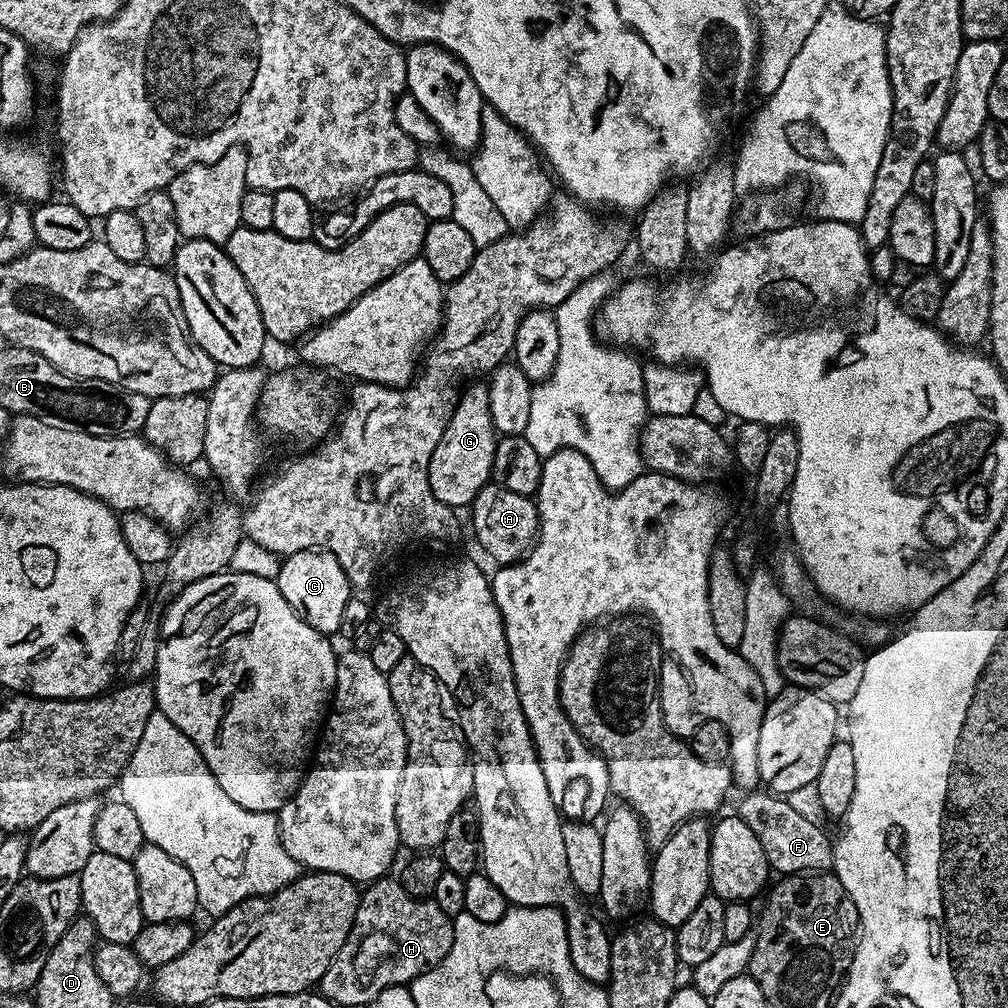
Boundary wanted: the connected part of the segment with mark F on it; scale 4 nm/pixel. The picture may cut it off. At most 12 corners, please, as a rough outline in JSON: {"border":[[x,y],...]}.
{"border":[[752,790],[738,815],[773,873],[833,867],[833,841],[783,795]]}

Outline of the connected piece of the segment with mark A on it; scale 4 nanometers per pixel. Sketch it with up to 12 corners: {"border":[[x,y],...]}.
{"border":[[489,482],[472,532],[493,565],[528,555],[540,527],[533,497]]}

